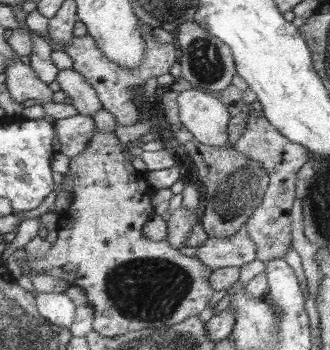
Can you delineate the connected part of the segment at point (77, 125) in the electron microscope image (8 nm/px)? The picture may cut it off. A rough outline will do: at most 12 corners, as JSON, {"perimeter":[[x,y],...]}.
{"perimeter":[[80,113],[57,120],[60,151],[87,150],[97,127]]}

